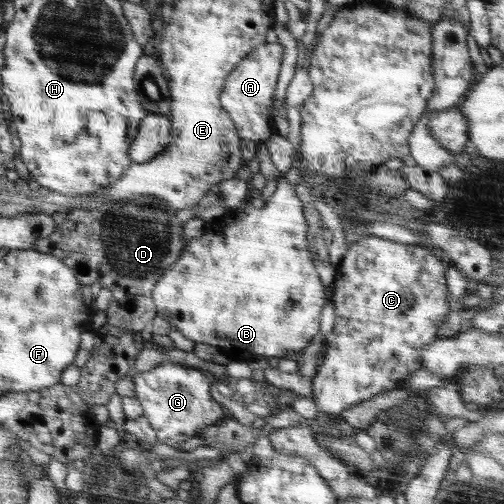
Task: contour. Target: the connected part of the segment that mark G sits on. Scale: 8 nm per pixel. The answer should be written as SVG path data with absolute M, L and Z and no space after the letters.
M164 360L151 370L133 376L135 397L143 408L143 416L156 431L160 443L178 449L183 442L196 436L198 430L216 424L225 418L226 408L210 395L213 379L199 369L179 365L172 360Z

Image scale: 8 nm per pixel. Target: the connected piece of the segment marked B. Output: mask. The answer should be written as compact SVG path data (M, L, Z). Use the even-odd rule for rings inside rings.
M284 176L277 186L264 208L255 209L246 201L236 209L238 216L232 218L232 226L205 230L200 238L188 241L184 252L152 290L157 316L195 343L222 347L235 362L247 361L251 356L298 358L319 333L326 288L310 256L303 203Z

